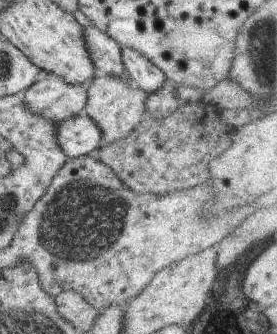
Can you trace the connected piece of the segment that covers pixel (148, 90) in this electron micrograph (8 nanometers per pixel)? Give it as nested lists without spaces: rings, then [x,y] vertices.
[[[121,48],[120,53],[124,71],[135,87],[143,90],[147,96],[162,88],[166,77],[151,61],[129,48]]]

